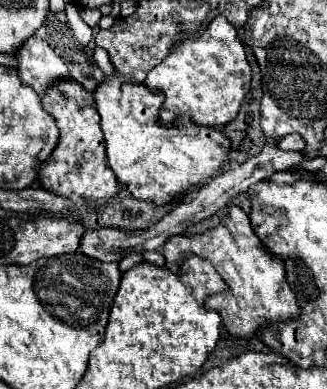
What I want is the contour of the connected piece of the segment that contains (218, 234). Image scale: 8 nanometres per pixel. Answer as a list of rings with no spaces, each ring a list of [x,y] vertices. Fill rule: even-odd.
[[[227,203],[227,215],[223,215],[215,227],[203,233],[173,235],[171,239],[167,239],[161,251],[165,257],[165,267],[177,271],[187,251],[207,259],[227,283],[227,291],[207,298],[205,307],[219,311],[225,327],[233,335],[251,337],[267,321],[287,321],[289,317],[297,317],[299,305],[295,293],[285,281],[281,259],[271,255],[265,245],[261,245],[259,237],[251,229],[249,215],[239,205]]]

